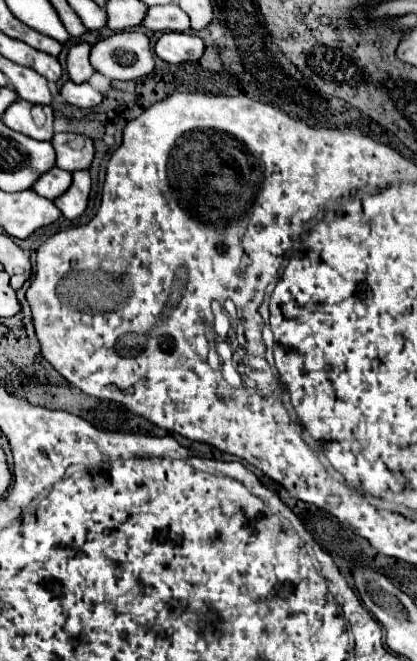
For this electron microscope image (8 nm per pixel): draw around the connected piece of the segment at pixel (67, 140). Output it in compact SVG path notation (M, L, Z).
M56 133L52 137L52 147L56 151L56 165L64 171L88 169L94 157L92 139L78 133Z

